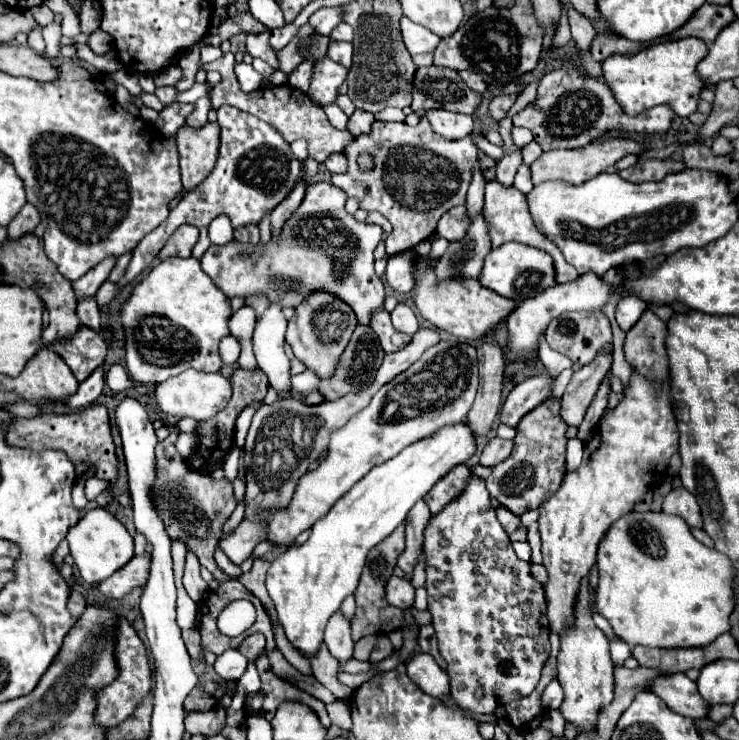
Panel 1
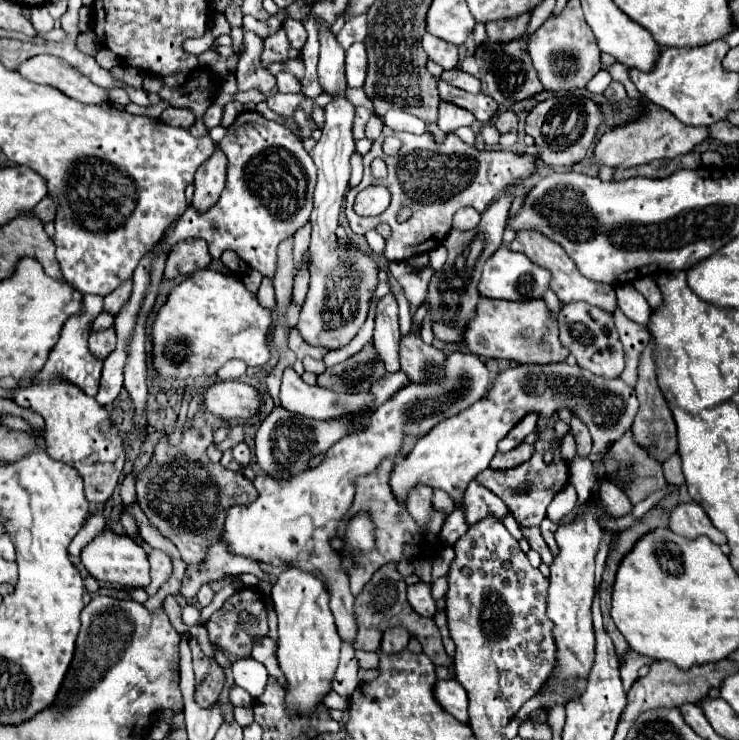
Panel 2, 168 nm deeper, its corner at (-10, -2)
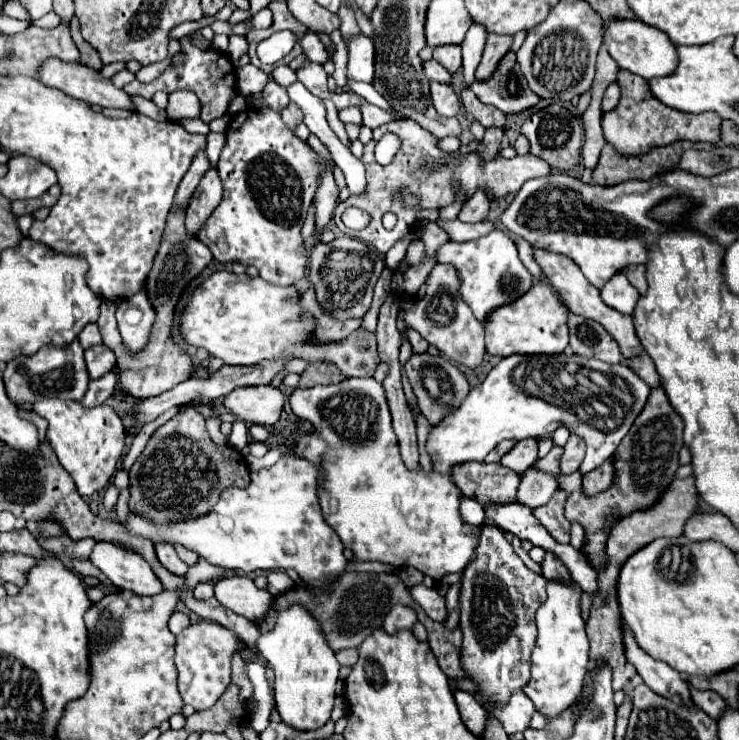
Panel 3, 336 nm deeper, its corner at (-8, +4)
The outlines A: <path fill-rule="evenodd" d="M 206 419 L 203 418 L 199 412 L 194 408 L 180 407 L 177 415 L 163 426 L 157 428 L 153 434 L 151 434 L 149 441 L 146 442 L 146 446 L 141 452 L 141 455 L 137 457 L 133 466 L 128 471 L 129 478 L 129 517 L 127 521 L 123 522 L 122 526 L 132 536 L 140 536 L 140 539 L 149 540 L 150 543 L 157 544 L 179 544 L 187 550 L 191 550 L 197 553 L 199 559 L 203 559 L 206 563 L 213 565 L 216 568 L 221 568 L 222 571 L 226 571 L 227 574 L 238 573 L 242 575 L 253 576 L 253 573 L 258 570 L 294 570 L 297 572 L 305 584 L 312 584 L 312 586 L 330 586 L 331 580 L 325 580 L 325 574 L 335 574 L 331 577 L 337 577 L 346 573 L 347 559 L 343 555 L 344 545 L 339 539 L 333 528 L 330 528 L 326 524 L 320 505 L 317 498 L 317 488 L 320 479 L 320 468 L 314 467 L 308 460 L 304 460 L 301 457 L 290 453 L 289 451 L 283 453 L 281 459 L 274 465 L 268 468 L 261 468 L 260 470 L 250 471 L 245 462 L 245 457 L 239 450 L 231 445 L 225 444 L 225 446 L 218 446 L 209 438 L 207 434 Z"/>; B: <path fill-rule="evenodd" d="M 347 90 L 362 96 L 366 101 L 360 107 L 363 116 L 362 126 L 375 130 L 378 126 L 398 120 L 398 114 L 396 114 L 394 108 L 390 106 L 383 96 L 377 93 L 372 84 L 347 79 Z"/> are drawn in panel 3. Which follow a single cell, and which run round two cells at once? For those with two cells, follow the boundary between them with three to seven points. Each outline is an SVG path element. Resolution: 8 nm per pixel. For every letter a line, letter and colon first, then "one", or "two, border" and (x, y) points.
A: two, border (250, 471), (246, 486), (226, 487), (204, 513), (157, 523), (131, 511)
B: two, border (366, 101), (380, 107), (393, 111)

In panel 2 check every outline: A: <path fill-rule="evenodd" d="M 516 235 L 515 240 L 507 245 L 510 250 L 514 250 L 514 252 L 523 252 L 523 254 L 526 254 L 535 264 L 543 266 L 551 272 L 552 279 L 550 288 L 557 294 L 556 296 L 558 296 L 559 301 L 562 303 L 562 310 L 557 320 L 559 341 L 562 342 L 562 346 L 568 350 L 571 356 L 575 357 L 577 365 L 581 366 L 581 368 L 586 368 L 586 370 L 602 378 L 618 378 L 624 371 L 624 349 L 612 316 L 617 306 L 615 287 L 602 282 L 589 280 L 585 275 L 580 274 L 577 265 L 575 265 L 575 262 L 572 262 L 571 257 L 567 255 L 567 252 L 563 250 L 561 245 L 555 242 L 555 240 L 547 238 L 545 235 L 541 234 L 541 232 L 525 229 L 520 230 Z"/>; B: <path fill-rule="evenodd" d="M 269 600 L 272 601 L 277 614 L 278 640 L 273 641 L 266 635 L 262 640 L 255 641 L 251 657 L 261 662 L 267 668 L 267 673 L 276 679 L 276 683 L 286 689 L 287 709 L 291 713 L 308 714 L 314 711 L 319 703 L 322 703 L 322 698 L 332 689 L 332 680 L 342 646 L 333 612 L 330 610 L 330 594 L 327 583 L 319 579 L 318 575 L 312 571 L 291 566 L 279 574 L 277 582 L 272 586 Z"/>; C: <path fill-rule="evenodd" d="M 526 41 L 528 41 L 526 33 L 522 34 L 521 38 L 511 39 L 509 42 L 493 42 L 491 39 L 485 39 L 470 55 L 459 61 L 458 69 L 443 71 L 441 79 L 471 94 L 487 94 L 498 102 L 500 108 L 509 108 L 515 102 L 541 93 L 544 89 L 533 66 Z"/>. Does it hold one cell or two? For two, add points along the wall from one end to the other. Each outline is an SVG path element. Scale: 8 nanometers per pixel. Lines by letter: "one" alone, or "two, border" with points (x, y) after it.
A: two, border (562, 305), (570, 301), (584, 300), (611, 313)
B: two, border (276, 641), (275, 655), (278, 666), (287, 682), (286, 689)
C: two, border (457, 69), (472, 73), (477, 77), (481, 82), (482, 92)

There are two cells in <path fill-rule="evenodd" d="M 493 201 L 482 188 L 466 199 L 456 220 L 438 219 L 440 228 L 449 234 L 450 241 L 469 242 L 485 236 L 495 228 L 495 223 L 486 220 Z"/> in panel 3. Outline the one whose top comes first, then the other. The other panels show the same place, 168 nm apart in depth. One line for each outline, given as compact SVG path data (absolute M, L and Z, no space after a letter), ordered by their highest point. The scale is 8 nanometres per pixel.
M478 188L473 196L466 199L458 213L458 219L464 223L477 223L486 220L493 201L487 197L482 188Z
M438 219L437 224L440 228L449 234L450 241L454 242L469 242L481 236L485 236L495 228L495 223L484 220L477 223L464 223L456 220L442 220Z

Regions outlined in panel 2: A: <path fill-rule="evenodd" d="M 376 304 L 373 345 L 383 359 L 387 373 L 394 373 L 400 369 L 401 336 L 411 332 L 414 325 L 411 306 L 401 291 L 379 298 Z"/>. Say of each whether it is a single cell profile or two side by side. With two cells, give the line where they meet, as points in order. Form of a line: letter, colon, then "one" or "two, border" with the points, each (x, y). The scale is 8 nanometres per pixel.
A: two, border (395, 294), (398, 330), (402, 335)

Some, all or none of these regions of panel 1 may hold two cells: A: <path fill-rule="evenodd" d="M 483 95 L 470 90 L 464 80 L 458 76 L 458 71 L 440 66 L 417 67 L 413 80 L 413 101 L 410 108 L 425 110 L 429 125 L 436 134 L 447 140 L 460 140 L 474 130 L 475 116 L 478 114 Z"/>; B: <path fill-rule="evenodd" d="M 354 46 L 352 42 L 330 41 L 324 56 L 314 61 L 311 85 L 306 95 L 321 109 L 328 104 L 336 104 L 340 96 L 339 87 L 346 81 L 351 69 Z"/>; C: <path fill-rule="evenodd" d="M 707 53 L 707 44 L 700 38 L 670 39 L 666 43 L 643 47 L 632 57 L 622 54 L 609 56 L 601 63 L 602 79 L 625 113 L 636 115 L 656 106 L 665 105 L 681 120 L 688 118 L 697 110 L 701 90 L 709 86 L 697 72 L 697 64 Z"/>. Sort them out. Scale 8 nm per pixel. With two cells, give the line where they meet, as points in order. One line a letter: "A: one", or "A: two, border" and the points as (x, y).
A: two, border (427, 111), (433, 108), (442, 108), (448, 111), (467, 113), (474, 117)
B: two, border (327, 52), (334, 61), (348, 68)
C: one

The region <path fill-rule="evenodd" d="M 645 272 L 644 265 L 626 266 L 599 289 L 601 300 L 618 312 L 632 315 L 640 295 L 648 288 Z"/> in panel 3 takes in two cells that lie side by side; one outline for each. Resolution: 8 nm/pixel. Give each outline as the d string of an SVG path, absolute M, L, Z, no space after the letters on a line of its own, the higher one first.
M630 265L626 266L622 271L626 279L629 280L639 292L640 295L645 294L647 287L647 280L645 278L646 269L644 265Z
M623 272L609 278L607 283L599 289L599 292L601 300L607 306L629 315L632 315L640 297L638 290L630 284Z

